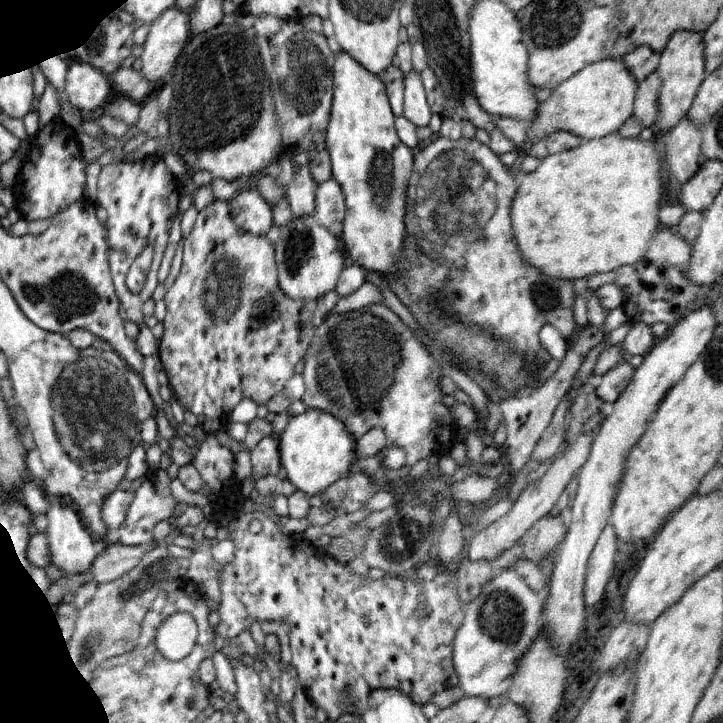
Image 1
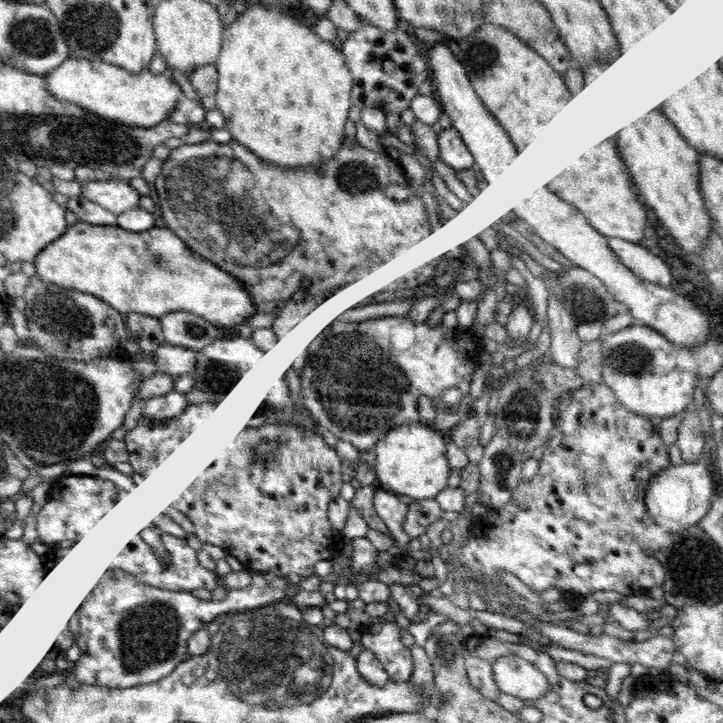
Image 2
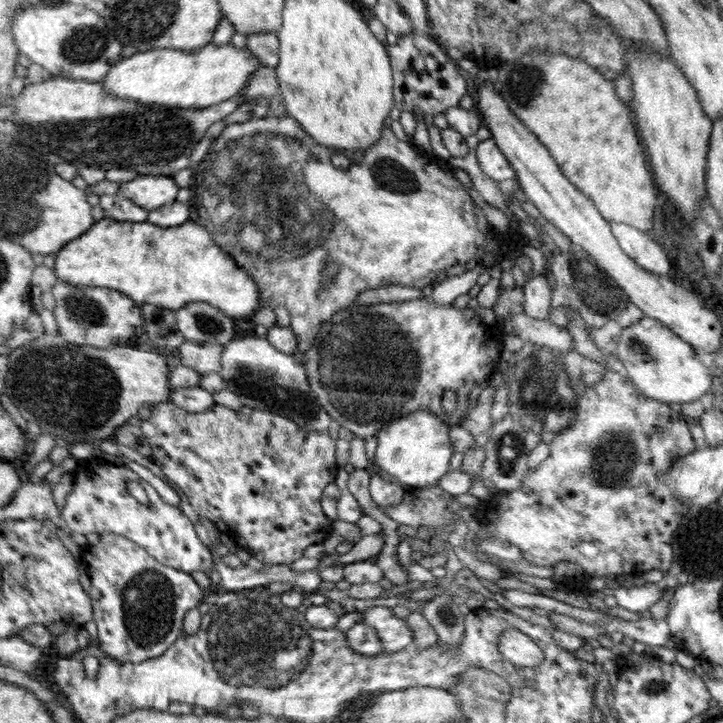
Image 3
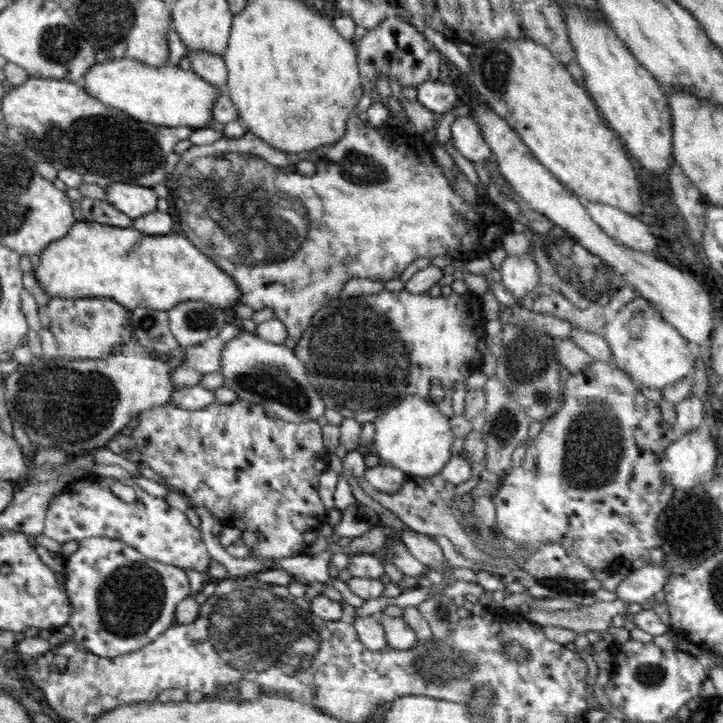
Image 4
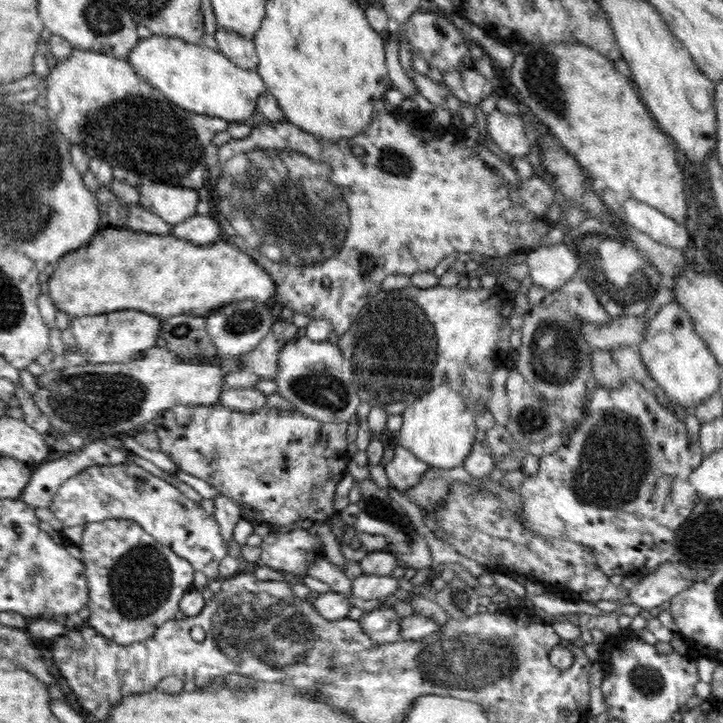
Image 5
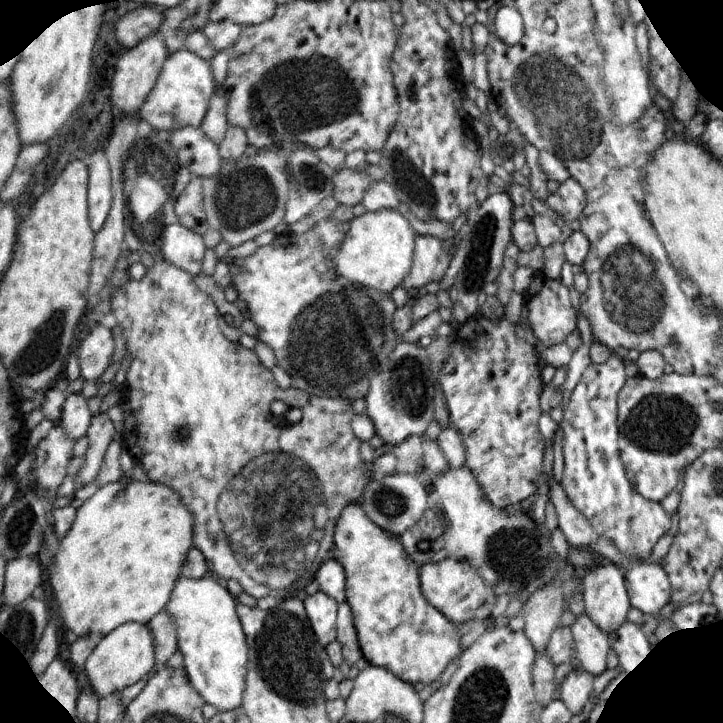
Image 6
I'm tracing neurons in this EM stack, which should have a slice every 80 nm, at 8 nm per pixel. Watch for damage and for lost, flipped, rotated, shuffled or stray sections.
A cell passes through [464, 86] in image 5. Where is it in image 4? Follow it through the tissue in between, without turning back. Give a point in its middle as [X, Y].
[439, 96]

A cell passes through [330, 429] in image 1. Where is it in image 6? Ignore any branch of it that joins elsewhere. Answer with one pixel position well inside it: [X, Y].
[376, 252]

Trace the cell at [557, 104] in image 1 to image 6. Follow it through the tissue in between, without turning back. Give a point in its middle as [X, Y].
[124, 654]

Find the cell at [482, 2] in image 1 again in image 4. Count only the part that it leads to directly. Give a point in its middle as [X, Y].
[166, 96]

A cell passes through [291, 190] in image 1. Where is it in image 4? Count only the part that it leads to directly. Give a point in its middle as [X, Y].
[207, 359]

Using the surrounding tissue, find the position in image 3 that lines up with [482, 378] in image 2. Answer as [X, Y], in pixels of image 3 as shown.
[494, 366]

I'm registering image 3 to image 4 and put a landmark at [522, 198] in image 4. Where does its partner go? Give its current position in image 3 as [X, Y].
[549, 215]

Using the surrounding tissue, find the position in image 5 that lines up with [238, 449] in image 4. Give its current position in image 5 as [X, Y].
[267, 449]

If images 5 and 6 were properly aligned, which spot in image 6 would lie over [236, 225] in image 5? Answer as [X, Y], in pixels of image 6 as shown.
[313, 556]

